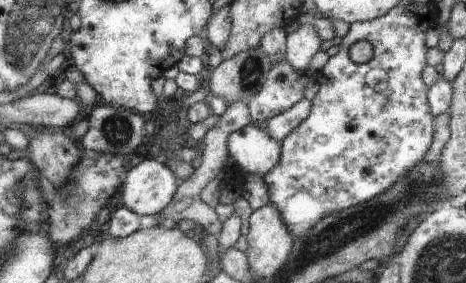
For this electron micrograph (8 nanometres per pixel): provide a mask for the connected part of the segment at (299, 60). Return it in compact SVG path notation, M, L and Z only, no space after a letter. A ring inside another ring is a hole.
M304 18L303 21L305 23L300 22L301 26L296 32L287 35L285 51L285 60L300 72L307 71L323 41L309 19Z

